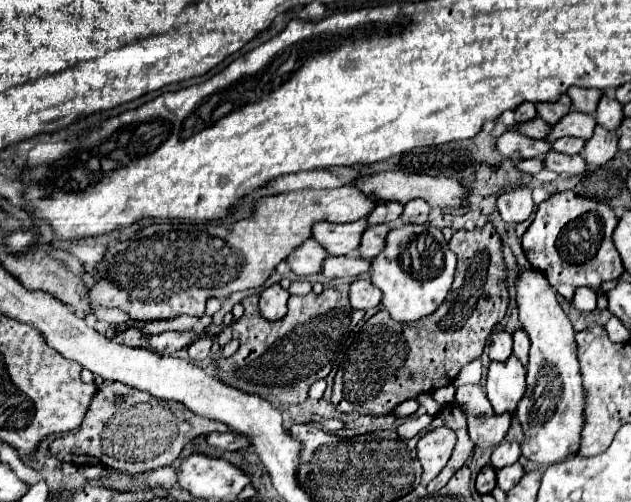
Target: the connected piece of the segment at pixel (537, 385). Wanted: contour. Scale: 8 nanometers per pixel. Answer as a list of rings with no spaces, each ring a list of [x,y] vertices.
[[[536,269],[520,271],[516,277],[516,301],[518,319],[522,329],[530,337],[530,363],[526,375],[526,395],[518,403],[516,415],[524,429],[522,455],[530,461],[552,465],[578,451],[582,431],[584,391],[578,369],[578,345],[574,341],[574,329],[568,315],[562,311],[558,297],[548,285],[544,273]]]

